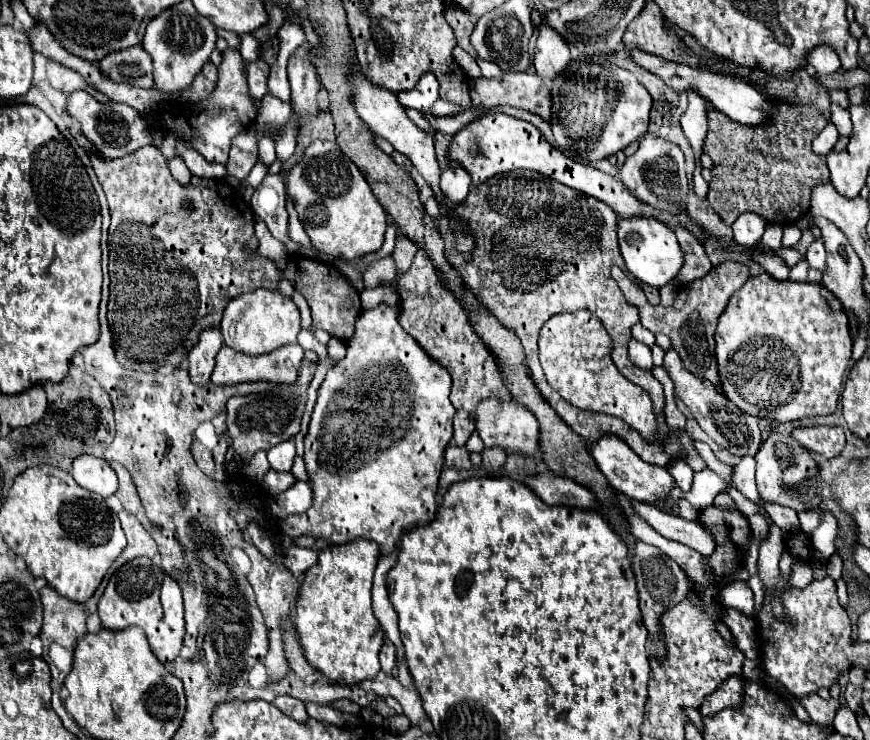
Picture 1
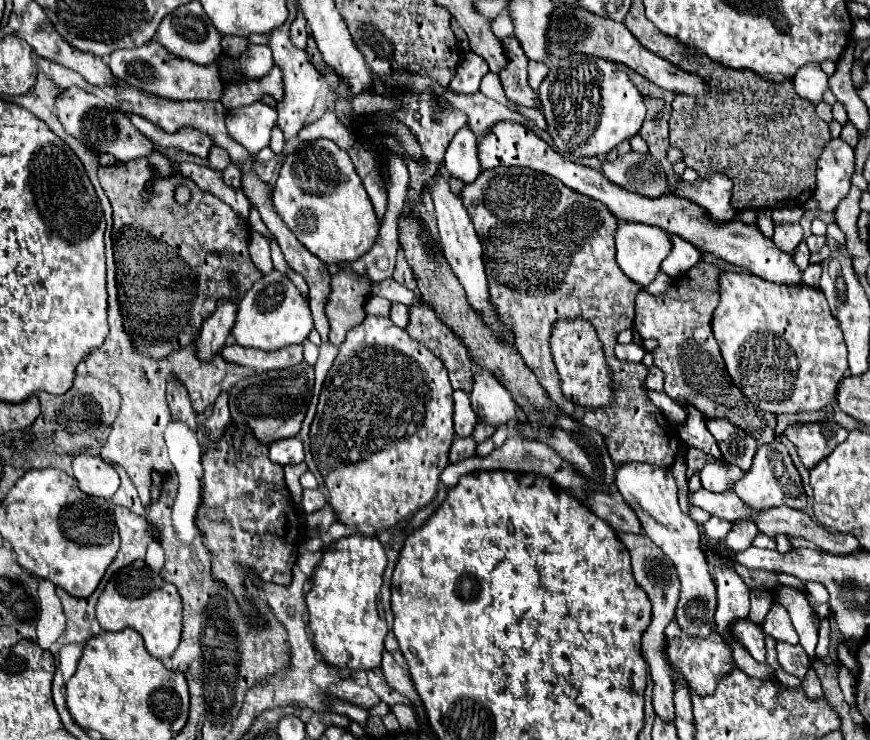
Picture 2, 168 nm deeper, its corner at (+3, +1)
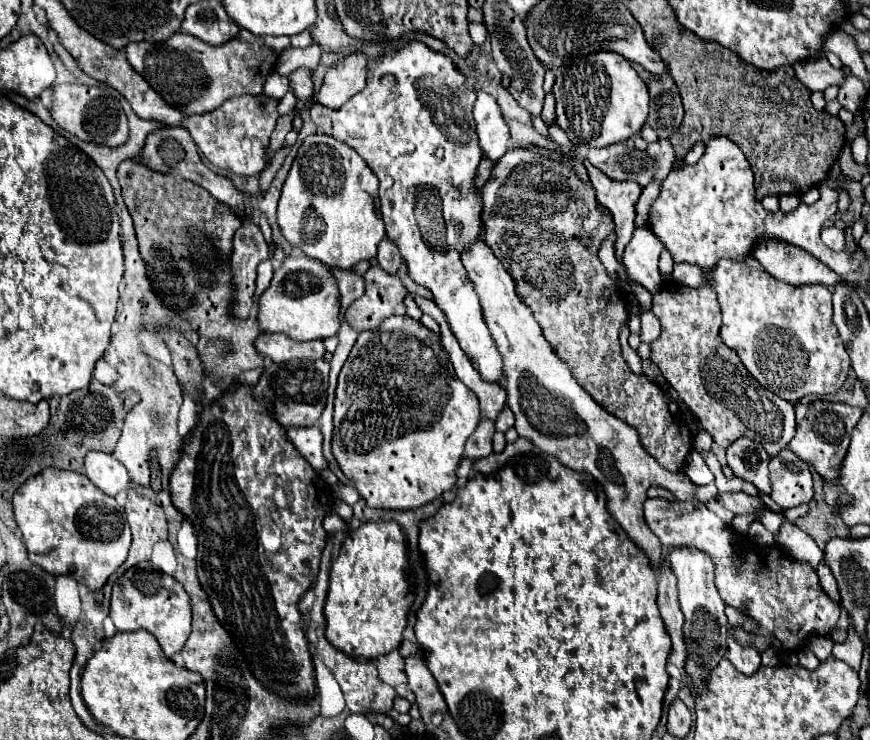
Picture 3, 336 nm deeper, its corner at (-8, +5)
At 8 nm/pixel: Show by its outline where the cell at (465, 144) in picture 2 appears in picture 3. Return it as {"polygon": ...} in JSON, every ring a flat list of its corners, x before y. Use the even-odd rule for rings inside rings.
{"polygon":[[479,89,473,107,473,117,477,123,477,135,483,155,493,161,501,159,503,153,507,151,507,141,511,137,511,131,503,119,501,107,497,105,495,97]]}

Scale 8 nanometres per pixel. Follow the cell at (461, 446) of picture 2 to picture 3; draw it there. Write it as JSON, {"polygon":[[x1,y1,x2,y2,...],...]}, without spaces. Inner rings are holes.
{"polygon":[[481,419,475,433,465,443,465,457,469,459,483,459,493,453,491,437,495,433,495,423,491,419]]}

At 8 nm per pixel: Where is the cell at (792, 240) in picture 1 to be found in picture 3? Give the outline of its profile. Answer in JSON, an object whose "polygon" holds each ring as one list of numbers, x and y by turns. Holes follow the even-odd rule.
{"polygon":[[782,195,779,197,780,209,785,213,796,209,800,203,800,197,795,195]]}

